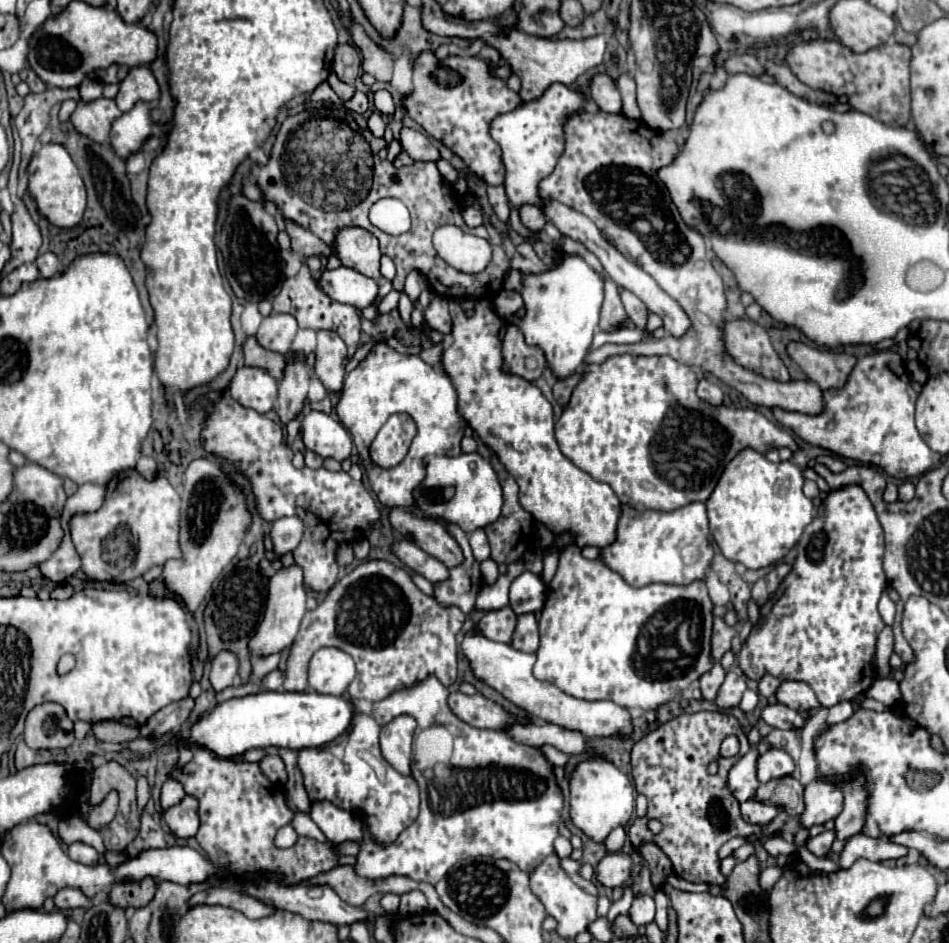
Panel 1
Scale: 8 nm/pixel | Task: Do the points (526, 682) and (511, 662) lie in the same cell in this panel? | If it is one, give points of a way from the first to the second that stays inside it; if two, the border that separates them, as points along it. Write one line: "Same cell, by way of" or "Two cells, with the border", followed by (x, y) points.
Same cell, by way of (517, 684)

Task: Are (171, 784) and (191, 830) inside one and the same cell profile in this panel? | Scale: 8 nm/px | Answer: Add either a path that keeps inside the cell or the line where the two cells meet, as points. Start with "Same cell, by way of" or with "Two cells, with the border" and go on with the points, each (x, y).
Two cells, with the border (164, 811), (171, 808), (171, 806), (175, 806), (175, 804), (179, 804), (179, 802), (181, 802), (181, 800), (183, 800), (183, 798), (186, 795)

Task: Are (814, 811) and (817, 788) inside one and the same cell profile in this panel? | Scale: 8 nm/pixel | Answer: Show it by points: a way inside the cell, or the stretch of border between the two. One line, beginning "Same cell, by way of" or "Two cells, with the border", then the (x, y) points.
Same cell, by way of (816, 800)

